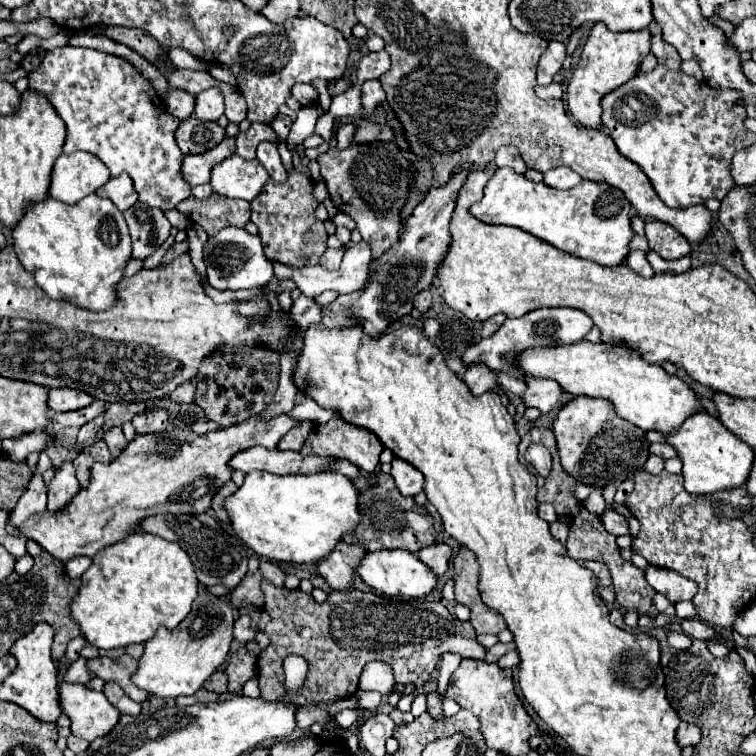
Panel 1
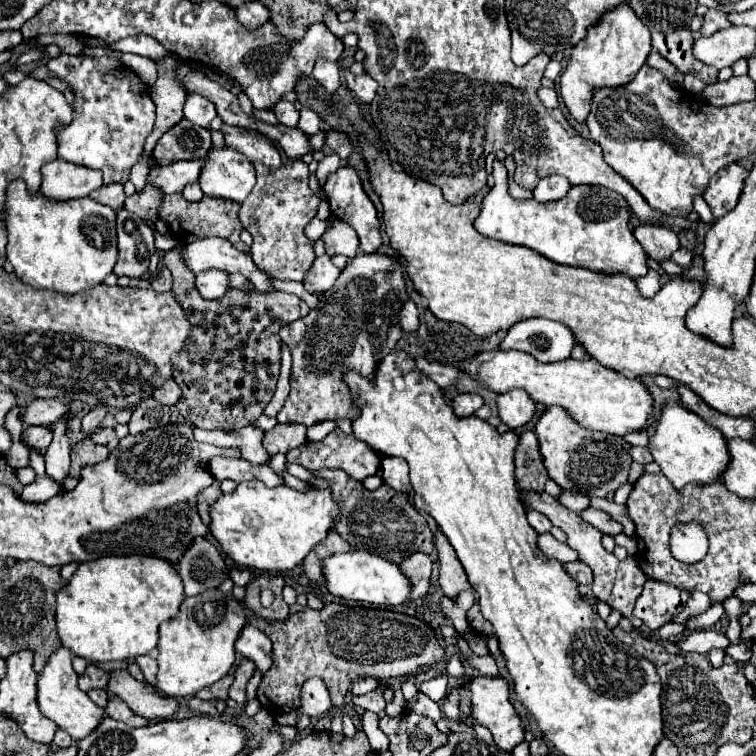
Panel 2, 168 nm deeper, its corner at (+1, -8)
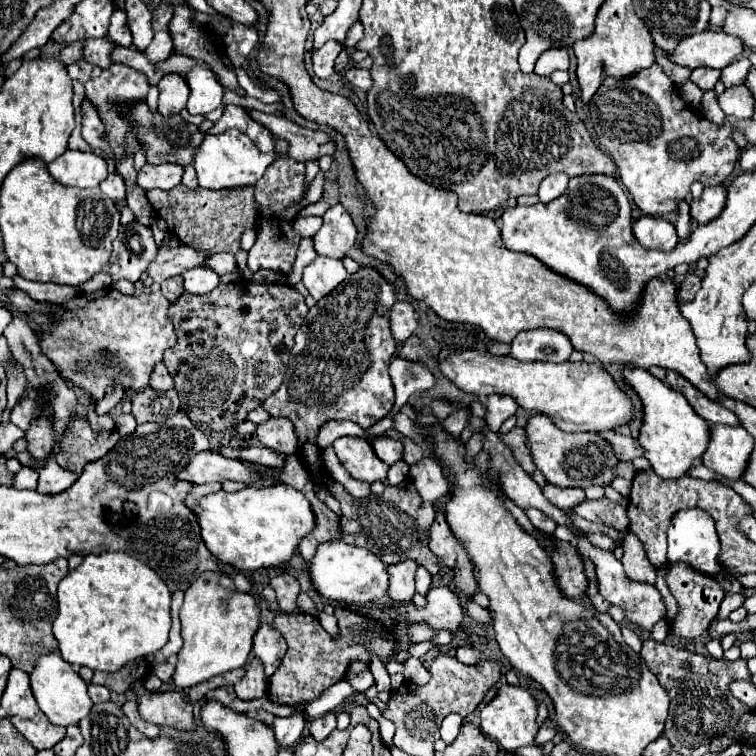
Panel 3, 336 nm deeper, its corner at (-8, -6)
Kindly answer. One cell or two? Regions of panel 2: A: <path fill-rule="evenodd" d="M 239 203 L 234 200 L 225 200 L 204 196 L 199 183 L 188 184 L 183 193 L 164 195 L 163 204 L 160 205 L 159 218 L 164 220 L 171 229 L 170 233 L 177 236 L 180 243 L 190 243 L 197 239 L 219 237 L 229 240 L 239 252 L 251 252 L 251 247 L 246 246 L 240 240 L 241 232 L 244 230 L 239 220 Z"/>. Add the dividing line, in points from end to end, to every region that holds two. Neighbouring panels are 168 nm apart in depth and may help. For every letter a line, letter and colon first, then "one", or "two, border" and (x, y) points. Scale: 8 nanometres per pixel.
A: two, border (182, 193), (189, 201), (198, 201), (204, 197)

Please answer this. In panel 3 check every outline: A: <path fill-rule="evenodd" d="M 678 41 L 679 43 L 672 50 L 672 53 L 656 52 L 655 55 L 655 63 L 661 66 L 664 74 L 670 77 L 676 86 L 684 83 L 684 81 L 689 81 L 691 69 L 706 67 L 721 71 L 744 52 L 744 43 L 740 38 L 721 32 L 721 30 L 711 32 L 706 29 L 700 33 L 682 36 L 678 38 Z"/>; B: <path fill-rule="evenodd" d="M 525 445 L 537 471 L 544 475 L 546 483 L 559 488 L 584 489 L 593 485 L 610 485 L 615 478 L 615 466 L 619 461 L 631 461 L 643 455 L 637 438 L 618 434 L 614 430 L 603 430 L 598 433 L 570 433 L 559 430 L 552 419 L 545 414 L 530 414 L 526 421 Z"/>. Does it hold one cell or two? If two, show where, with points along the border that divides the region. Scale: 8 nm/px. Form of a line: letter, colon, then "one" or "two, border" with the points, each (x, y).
A: two, border (665, 53), (675, 63), (691, 68)
B: two, border (596, 433), (609, 443), (615, 457), (619, 460)

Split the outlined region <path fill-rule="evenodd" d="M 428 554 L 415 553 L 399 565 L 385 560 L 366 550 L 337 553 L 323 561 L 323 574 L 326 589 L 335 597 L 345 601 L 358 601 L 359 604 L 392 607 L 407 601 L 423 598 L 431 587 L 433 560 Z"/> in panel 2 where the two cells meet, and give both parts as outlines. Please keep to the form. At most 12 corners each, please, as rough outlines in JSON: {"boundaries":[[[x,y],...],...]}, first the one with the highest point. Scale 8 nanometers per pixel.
{"boundaries":[[[366,550],[327,557],[328,592],[392,607],[413,583],[399,565]],[[415,553],[399,564],[413,583],[410,601],[431,587],[433,560]]]}

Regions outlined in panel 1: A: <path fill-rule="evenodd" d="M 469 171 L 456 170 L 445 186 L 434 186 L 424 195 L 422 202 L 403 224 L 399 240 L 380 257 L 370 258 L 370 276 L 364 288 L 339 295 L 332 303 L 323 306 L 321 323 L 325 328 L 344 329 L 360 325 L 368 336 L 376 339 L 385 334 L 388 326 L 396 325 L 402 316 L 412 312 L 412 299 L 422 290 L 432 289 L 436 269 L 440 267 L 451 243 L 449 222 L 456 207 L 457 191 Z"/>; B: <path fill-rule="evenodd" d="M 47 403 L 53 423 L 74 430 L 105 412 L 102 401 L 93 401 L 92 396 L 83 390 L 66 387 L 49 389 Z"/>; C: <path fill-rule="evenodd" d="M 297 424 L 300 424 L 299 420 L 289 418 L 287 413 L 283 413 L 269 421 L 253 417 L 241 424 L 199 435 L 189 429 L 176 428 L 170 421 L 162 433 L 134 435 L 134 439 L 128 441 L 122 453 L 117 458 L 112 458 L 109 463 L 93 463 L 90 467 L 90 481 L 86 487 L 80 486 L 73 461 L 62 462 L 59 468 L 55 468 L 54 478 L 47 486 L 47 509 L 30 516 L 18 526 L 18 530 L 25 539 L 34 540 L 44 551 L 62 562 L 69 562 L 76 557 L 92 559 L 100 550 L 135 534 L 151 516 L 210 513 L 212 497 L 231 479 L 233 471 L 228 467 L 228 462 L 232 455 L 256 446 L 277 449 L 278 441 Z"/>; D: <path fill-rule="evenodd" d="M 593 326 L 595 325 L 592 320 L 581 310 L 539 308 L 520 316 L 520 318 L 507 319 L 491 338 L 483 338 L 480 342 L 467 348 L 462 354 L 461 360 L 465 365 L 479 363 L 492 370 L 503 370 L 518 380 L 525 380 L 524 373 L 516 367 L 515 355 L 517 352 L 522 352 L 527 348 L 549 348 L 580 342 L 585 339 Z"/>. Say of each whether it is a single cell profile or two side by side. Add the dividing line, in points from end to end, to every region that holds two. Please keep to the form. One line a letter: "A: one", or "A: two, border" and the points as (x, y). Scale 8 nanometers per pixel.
A: one
B: two, border (92, 400), (80, 409), (52, 412)
C: two, border (80, 486), (77, 492), (62, 507), (57, 510), (47, 509)
D: one

